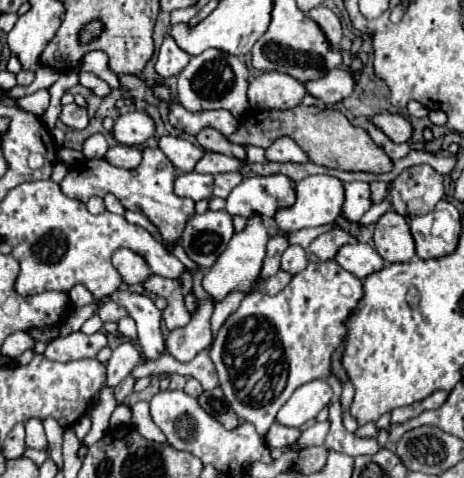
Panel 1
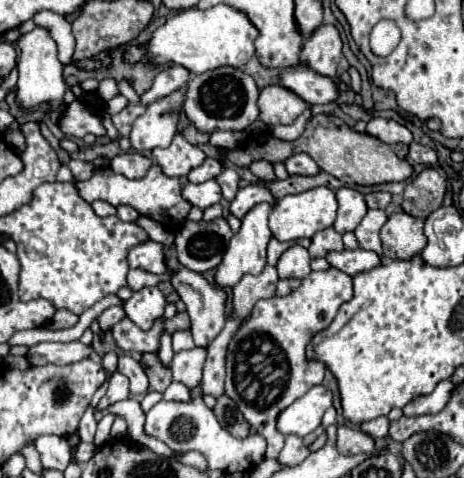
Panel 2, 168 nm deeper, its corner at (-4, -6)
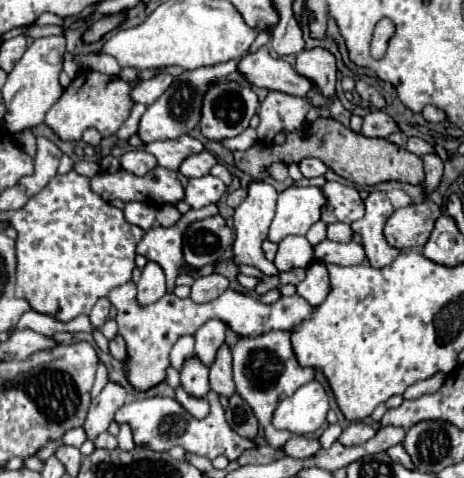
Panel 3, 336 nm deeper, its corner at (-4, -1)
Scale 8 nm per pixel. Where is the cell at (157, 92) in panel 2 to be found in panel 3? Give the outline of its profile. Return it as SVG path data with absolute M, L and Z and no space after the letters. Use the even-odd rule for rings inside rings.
M158 73L156 77L142 81L134 91L132 91L132 99L136 103L144 103L144 105L152 105L172 83L172 75L168 73Z

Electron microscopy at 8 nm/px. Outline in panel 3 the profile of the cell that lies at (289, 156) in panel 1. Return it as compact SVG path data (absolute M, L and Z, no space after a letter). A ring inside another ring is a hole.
M302 159L300 161L300 171L304 177L320 177L328 171L328 167L320 159Z

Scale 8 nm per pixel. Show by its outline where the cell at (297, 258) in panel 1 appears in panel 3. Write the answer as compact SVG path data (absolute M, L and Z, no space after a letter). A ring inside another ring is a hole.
M288 235L286 239L280 241L274 263L278 271L290 271L296 267L308 267L312 259L314 259L312 245L308 243L308 239L298 235Z

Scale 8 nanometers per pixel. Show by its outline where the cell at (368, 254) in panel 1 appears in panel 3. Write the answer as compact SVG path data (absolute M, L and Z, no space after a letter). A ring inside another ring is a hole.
M324 239L318 245L314 245L314 259L336 265L360 265L362 261L366 261L366 255L362 245L354 241L334 243L330 239Z

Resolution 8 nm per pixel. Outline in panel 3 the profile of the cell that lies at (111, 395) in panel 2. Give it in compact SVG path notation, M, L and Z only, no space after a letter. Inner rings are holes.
M108 383L100 391L100 395L90 405L88 419L82 425L84 431L86 431L86 437L90 441L94 441L100 433L104 433L108 429L108 425L114 419L114 413L126 403L126 399L128 399L128 393L118 383Z

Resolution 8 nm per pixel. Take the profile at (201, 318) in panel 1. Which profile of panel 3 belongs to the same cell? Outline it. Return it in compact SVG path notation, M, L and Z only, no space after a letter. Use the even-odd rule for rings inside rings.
M188 359L180 377L182 377L182 387L188 395L192 395L192 397L208 395L208 391L210 391L208 367L202 367L202 363L198 363L198 359Z

